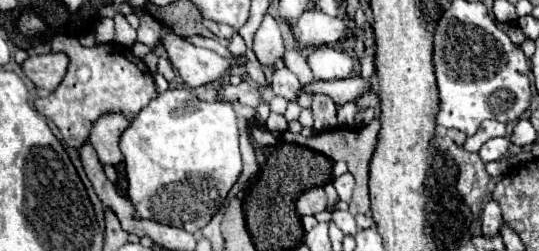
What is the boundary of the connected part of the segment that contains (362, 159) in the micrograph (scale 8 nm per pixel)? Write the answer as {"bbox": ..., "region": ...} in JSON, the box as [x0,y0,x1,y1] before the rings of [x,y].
{"bbox":[280,113,380,215],"region":[[[378,113],[376,117],[366,125],[366,127],[360,127],[360,129],[330,129],[330,131],[322,131],[322,133],[316,133],[312,135],[310,139],[304,139],[300,137],[300,133],[292,133],[292,131],[284,131],[280,137],[284,141],[290,141],[290,143],[298,143],[298,145],[304,145],[308,149],[314,149],[314,151],[320,151],[322,155],[330,157],[332,161],[344,161],[348,165],[348,171],[354,175],[356,179],[356,185],[354,185],[354,195],[352,195],[352,201],[350,201],[350,213],[356,215],[356,213],[368,213],[370,211],[370,199],[368,199],[368,163],[370,163],[370,157],[372,157],[372,151],[376,147],[376,131],[378,131],[380,123],[378,123]]]}

